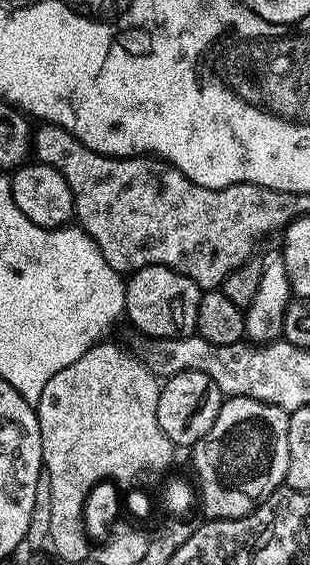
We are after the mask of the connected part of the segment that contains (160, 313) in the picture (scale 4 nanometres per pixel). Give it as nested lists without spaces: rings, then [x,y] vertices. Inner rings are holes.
[[[147,265],[126,278],[125,317],[147,337],[185,337],[196,332],[201,290],[189,279],[168,265]]]

